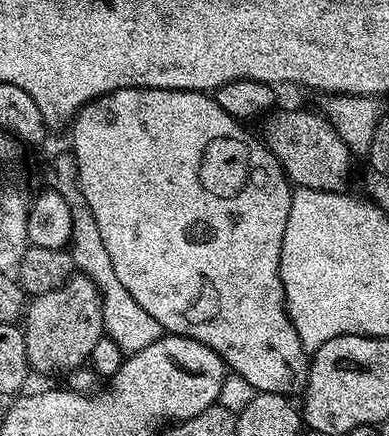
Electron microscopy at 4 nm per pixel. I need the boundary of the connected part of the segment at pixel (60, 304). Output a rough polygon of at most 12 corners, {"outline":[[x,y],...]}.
{"outline":[[75,275],[24,310],[37,373],[81,369],[104,335],[102,296]]}

